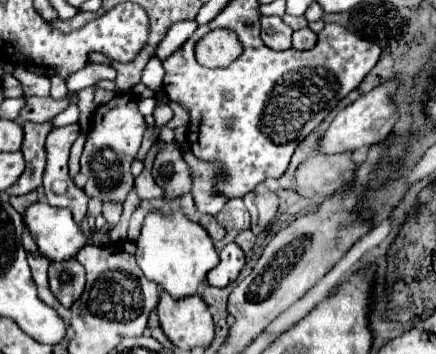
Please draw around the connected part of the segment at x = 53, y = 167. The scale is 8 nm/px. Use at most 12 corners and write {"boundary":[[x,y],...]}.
{"boundary":[[79,125],[47,137],[43,189],[49,205],[67,207],[77,223],[89,197],[67,175],[67,159]]}

